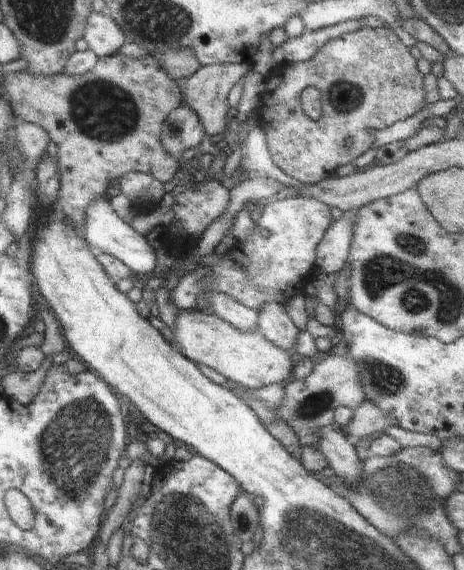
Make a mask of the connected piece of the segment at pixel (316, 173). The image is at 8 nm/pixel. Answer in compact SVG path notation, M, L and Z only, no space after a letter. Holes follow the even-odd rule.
M368 26L344 33L322 45L312 59L278 65L269 73L265 92L256 109L257 122L263 126L272 161L284 173L306 184L322 181L324 176L336 175L340 166L372 147L375 141L372 131L390 127L396 121L422 111L426 103L423 79L410 49L392 29L385 27ZM310 86L320 91L323 111L317 120L309 118L300 104L300 94ZM344 139L352 139L350 148L346 147L346 141L344 145Z

